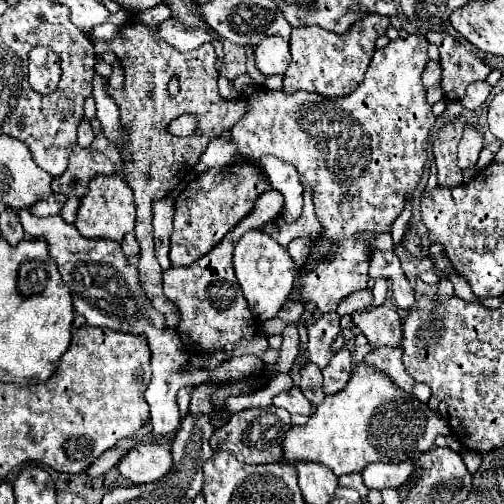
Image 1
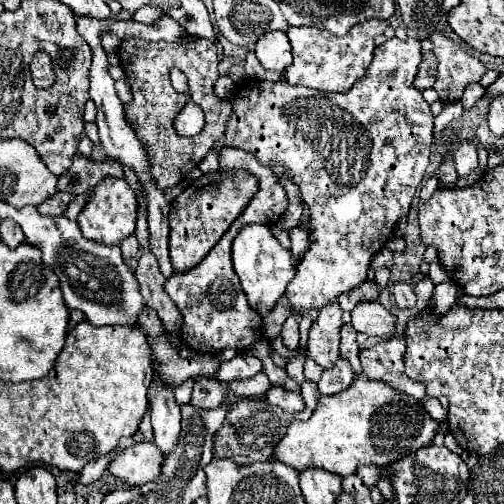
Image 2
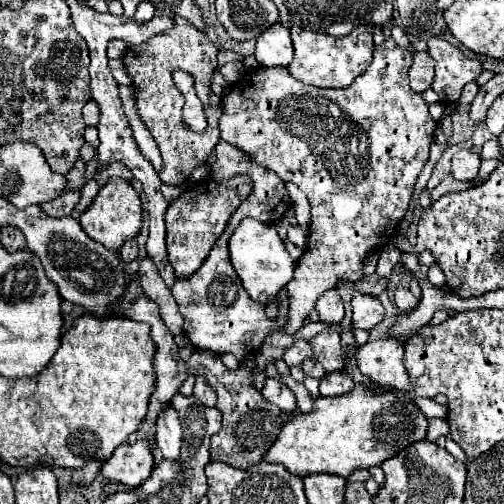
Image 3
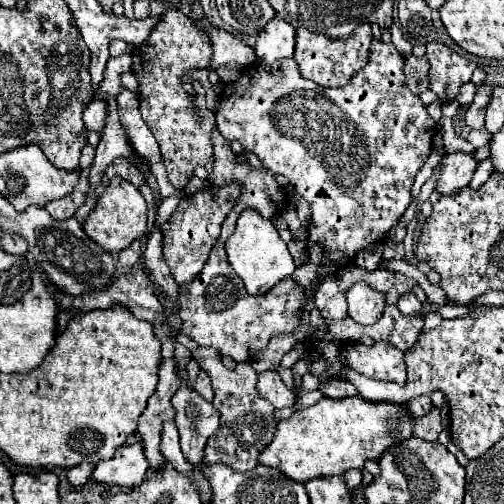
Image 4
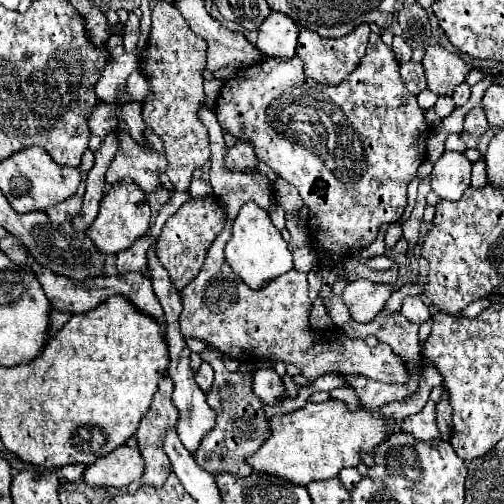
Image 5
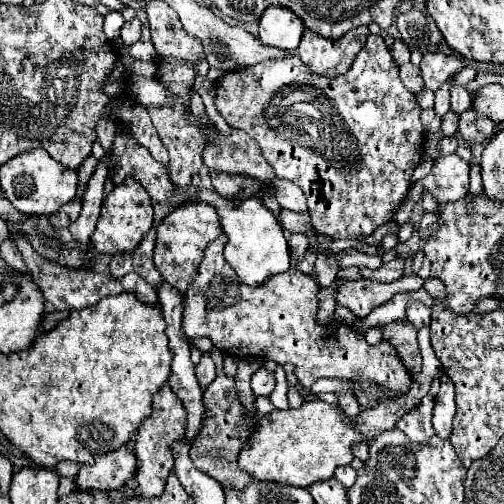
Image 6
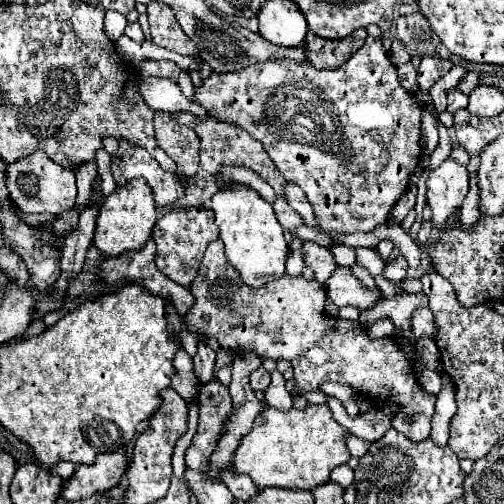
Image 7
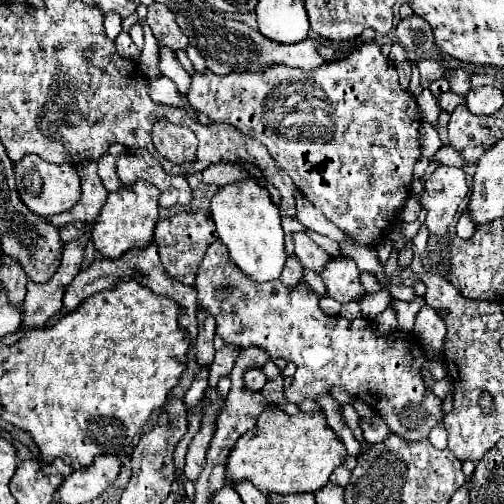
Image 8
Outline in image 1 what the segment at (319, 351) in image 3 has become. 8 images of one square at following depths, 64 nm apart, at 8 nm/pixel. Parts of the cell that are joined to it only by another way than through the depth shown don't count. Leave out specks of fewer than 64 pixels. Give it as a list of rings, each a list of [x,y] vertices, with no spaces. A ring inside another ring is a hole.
[[[322,314],[310,328],[308,328],[308,352],[310,360],[318,366],[324,368],[332,354],[330,354],[330,344],[334,338],[340,334],[340,316],[338,314]]]

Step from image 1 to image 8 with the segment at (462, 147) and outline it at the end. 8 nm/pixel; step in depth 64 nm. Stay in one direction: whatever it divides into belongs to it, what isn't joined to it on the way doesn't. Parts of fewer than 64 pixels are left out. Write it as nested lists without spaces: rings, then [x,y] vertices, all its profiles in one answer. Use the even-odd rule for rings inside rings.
[[[438,166],[434,170],[422,192],[422,208],[426,210],[426,226],[430,234],[448,234],[448,228],[466,196],[468,184],[462,168]]]

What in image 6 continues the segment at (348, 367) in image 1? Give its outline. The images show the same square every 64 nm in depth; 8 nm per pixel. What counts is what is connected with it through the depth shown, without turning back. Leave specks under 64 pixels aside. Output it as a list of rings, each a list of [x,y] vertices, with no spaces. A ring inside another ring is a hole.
[[[338,392],[338,402],[342,406],[342,410],[348,414],[348,416],[356,416],[360,412],[360,404],[356,400],[356,396],[352,392]]]

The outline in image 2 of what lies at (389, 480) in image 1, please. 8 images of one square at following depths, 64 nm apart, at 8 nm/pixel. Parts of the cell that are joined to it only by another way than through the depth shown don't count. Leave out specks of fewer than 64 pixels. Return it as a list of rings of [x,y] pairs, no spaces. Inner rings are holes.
[[[364,466],[364,468],[360,468],[356,474],[362,478],[362,482],[370,488],[370,486],[376,486],[378,484],[378,478],[390,478],[390,472],[392,470],[388,470],[388,466],[384,466],[384,468],[378,468],[378,466]]]

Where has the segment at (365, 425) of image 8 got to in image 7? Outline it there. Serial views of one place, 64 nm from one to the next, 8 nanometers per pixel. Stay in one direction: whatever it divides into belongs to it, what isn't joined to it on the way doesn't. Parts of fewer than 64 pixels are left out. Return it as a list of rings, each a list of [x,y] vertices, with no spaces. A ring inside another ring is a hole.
[[[330,396],[326,404],[330,406],[330,410],[334,414],[334,420],[338,424],[342,424],[350,434],[354,434],[358,438],[364,438],[368,442],[376,440],[378,436],[382,436],[386,430],[392,428],[390,418],[396,412],[392,404],[378,404],[378,406],[372,406],[368,412],[362,412],[356,418],[352,418],[344,412],[344,408],[338,404],[336,398]]]

